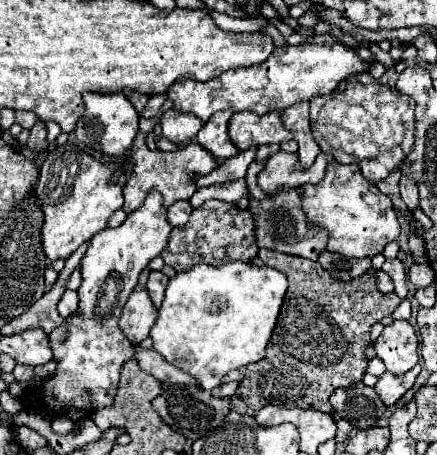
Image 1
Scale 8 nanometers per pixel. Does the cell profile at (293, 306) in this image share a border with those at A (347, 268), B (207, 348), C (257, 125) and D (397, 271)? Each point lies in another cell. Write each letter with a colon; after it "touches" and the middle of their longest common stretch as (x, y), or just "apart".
A: touches (337, 277)
B: touches (279, 311)
C: apart
D: touches (397, 295)

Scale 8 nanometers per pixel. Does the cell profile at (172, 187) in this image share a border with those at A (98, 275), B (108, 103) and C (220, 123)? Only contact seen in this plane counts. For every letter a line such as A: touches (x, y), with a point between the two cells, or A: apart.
A: touches (146, 196)
B: touches (133, 140)
C: touches (208, 150)

